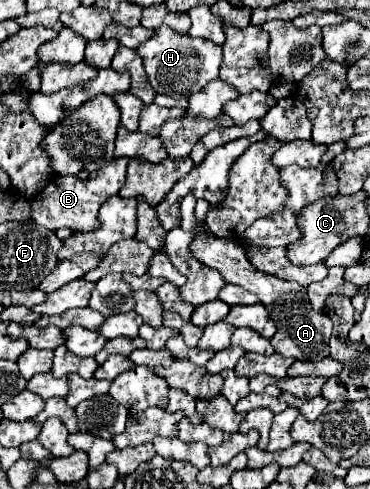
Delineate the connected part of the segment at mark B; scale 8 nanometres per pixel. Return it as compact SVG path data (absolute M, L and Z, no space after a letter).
M127 158L113 160L111 164L105 164L99 172L93 172L87 180L81 180L77 176L55 176L33 200L31 200L31 218L49 228L71 228L73 232L87 232L95 228L97 212L101 204L119 194L119 190L125 186L125 170L127 170Z

